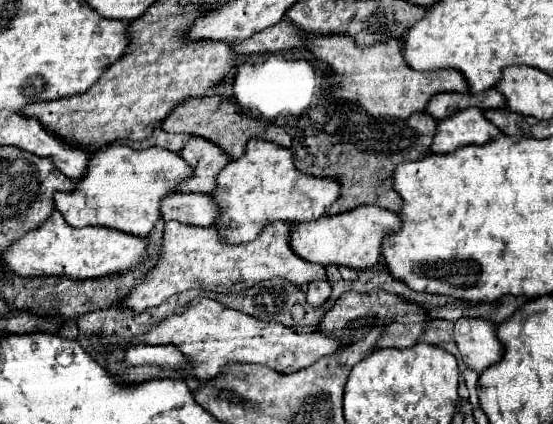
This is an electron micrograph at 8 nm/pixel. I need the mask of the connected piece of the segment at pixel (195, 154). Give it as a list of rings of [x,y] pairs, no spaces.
[[[191,137],[181,151],[181,157],[195,169],[195,175],[181,185],[183,193],[213,193],[219,171],[231,161],[219,145],[203,137]]]

